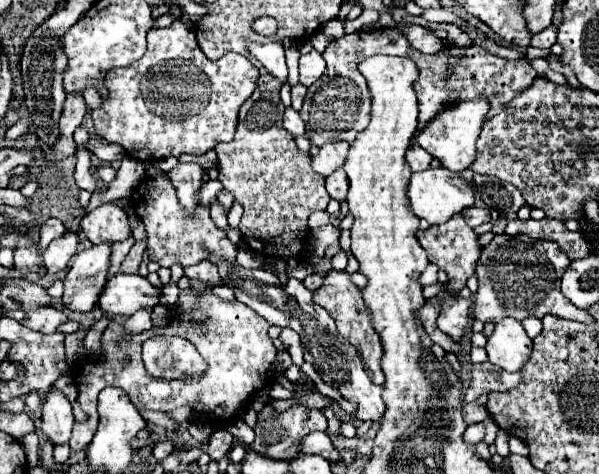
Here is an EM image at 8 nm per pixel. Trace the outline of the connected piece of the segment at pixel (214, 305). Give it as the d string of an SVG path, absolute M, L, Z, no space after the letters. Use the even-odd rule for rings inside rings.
M206 290L202 298L196 298L192 292L180 292L182 310L178 316L170 320L164 328L152 328L148 332L130 336L130 340L122 340L122 326L110 322L104 336L102 346L104 352L100 360L86 362L82 366L82 372L78 374L78 402L80 408L86 412L86 422L74 422L70 448L86 450L90 444L96 428L98 428L98 410L96 400L102 388L106 386L118 386L122 388L132 404L136 408L150 408L158 412L168 412L178 406L188 406L192 410L198 410L204 406L206 414L218 422L230 422L246 408L250 402L250 396L266 386L270 364L276 360L276 348L268 336L268 320L262 316L256 316L248 306L232 300L220 300L212 294L212 290ZM154 336L180 336L188 338L194 346L204 346L204 360L208 362L210 370L206 376L200 376L196 384L180 384L178 380L164 380L164 378L152 378L142 362L142 344L148 338ZM126 356L130 356L130 362L126 362Z

